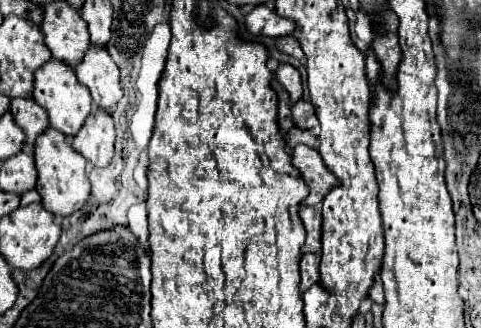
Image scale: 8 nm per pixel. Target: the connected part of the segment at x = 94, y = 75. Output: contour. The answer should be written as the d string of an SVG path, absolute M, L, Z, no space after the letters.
M91 45L75 73L81 85L89 89L95 107L109 113L117 109L117 103L123 97L123 89L119 83L119 67L113 63L107 49Z

